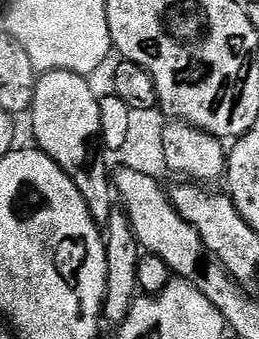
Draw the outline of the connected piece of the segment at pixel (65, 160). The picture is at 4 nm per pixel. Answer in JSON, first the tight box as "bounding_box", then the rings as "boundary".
{"bounding_box":[31,72,115,226],"boundary":[[[47,72],[38,79],[31,109],[36,147],[45,152],[75,182],[89,213],[99,226],[104,226],[115,211],[115,189],[111,168],[101,157],[101,127],[99,126],[98,93],[93,93],[90,81],[74,72]]]}

